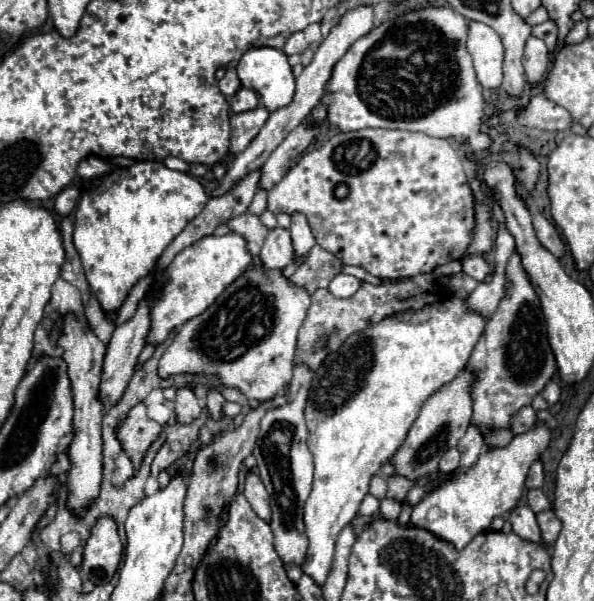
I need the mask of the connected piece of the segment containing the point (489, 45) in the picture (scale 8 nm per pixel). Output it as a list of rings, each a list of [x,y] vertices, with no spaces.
[[[469,22],[467,50],[473,56],[475,72],[483,88],[495,90],[503,80],[503,44],[491,26]]]

